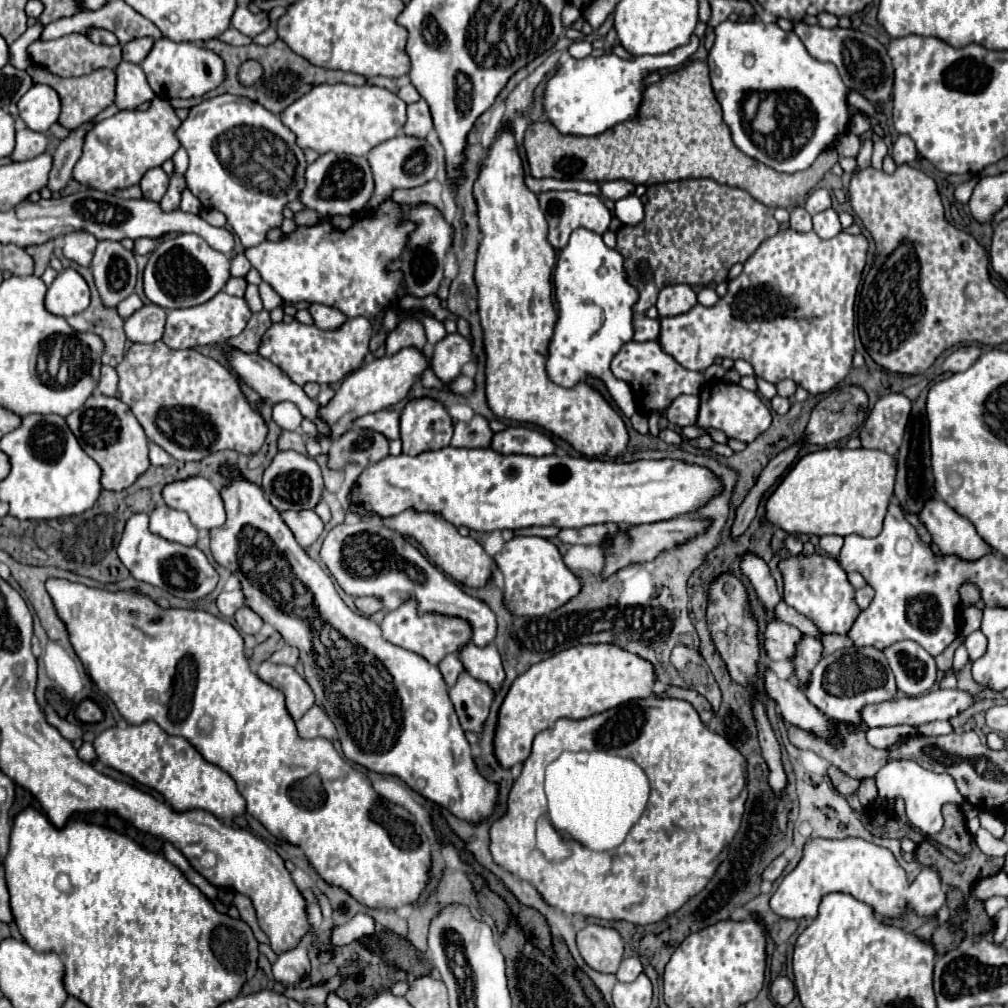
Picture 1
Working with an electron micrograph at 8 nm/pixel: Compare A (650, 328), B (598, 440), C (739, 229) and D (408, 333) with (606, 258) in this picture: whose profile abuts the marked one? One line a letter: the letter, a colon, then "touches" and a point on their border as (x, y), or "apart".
A: touches (633, 326)
B: touches (553, 333)
C: touches (628, 280)
D: apart

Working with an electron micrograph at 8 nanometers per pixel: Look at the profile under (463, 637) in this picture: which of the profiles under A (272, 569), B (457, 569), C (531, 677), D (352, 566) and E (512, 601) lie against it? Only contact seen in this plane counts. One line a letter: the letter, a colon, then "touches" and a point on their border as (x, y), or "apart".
A: touches (404, 648)
B: apart
C: apart
D: touches (435, 612)
E: apart

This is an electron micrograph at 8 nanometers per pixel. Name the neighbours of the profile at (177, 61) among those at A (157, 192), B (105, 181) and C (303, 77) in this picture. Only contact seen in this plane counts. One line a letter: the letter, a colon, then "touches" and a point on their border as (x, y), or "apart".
A: apart
B: touches (163, 98)
C: touches (214, 88)

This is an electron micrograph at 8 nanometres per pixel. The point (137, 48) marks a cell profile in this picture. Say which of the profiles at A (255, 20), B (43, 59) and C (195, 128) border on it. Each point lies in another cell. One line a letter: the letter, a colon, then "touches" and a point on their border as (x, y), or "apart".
A: apart
B: touches (121, 51)
C: apart

